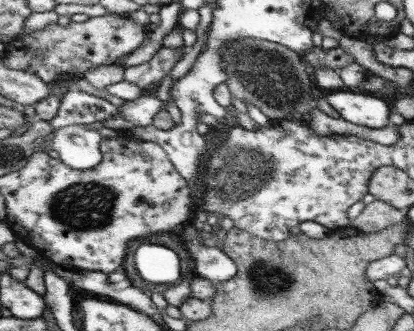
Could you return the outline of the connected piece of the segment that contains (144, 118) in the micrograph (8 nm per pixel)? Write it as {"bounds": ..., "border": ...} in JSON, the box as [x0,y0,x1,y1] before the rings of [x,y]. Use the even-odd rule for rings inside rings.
{"bounds":[104,96,165,133],"border":[[[140,96],[134,100],[127,100],[120,106],[120,114],[111,116],[104,121],[104,127],[124,133],[137,126],[153,125],[154,117],[165,109],[161,99],[154,96]]]}

